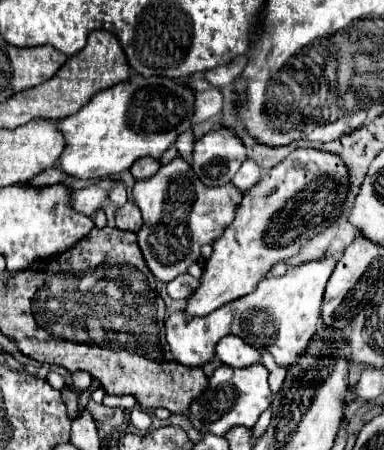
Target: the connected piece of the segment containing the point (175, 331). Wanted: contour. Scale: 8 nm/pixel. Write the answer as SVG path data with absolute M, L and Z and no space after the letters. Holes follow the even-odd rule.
M327 256L327 258L303 262L295 268L289 268L279 278L273 278L273 276L263 278L263 282L259 282L259 286L251 294L237 298L217 308L209 316L193 322L191 336L187 338L187 342L183 340L183 312L181 310L173 312L165 320L165 330L167 330L167 342L171 346L175 360L179 360L179 364L183 366L203 366L209 358L213 358L215 334L237 334L259 350L267 350L265 346L269 340L271 344L269 352L273 354L275 362L283 368L291 368L293 364L297 364L297 358L307 350L309 342L317 334L317 328L321 324L319 310L323 302L323 290L337 262L339 262L339 256ZM249 334L255 334L255 336L251 338Z

